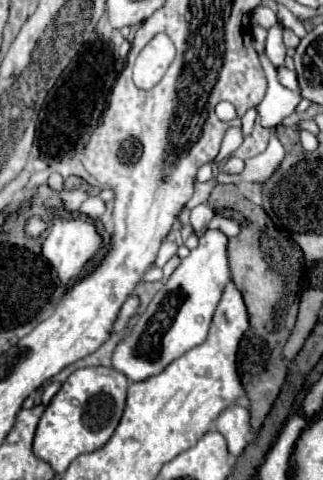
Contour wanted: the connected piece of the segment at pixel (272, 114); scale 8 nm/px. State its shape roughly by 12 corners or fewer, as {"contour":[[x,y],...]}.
{"contour":[[265,54],[267,86],[257,106],[265,128],[281,124],[293,114],[301,96],[279,84],[275,66]]}

